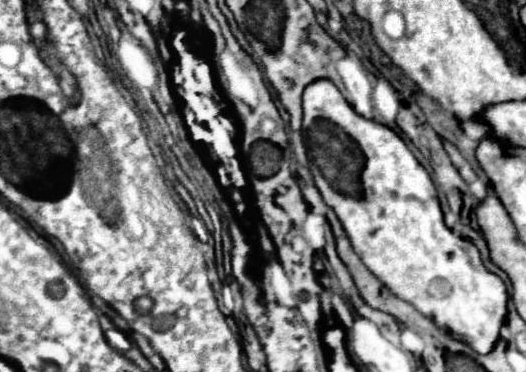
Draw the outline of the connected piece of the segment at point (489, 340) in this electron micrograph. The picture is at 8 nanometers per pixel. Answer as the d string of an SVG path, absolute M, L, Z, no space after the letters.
M318 78L304 88L302 112L302 130L308 146L314 184L324 202L342 222L342 228L360 260L400 300L416 306L416 310L432 318L436 326L466 342L474 352L488 354L488 350L492 350L496 344L500 326L506 322L506 286L496 274L490 274L484 268L472 242L446 228L434 182L424 166L414 158L396 132L356 114L342 98L338 88L326 78Z

